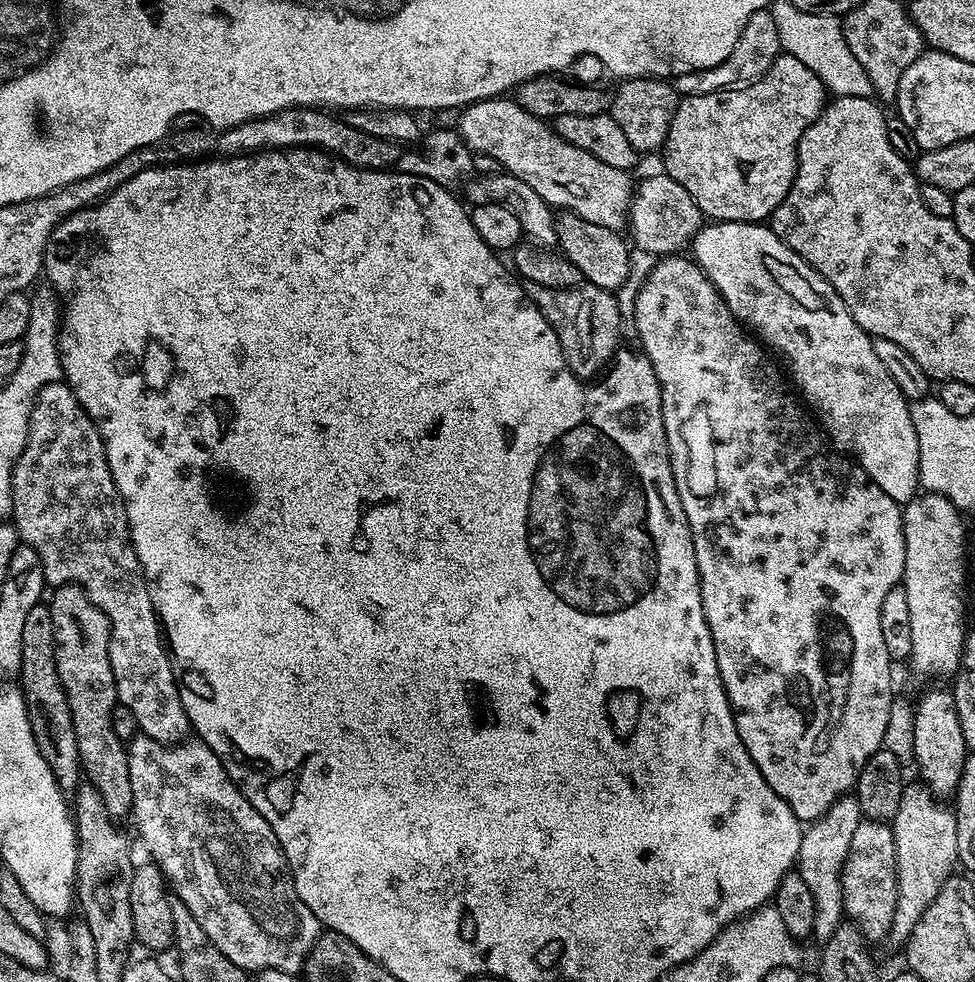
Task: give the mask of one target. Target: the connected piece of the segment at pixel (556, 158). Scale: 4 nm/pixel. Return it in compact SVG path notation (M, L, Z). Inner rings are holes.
M515 99L480 100L477 104L469 104L459 116L460 136L469 148L469 153L496 159L503 171L522 178L522 182L526 182L526 186L531 186L545 202L552 205L553 209L578 214L578 218L594 222L594 226L620 230L627 225L628 209L632 207L633 177L614 166L606 166L606 162L598 162L594 154L566 142L549 125L547 128L544 125L547 123L541 117L527 112Z

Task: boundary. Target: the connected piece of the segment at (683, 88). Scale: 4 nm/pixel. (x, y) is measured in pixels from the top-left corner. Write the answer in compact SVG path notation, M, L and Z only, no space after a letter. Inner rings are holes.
M768 10L755 12L750 18L750 22L746 22L746 26L738 38L738 46L734 46L734 50L730 50L730 58L726 58L726 62L701 72L677 76L674 80L674 87L681 97L685 97L722 92L725 88L747 86L760 80L766 74L766 70L770 70L772 63L781 55L782 49L774 18Z

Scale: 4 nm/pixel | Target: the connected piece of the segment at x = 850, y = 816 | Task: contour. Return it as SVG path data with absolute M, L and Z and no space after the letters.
M855 795L841 796L830 806L826 815L809 823L803 829L804 837L796 855L795 867L798 869L802 882L806 882L810 890L810 898L814 898L815 939L823 942L829 940L834 930L842 923L844 916L844 899L842 898L842 870L846 858L850 854L850 842L854 838L854 830L858 830L861 822L860 807Z

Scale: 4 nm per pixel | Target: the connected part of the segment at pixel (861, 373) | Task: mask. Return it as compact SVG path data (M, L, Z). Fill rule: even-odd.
M764 222L705 223L699 234L692 239L690 256L710 278L741 325L751 329L773 353L781 352L784 355L784 360L792 371L794 384L796 379L798 392L800 387L799 395L818 417L831 443L854 458L860 468L866 470L869 478L883 492L890 494L890 498L894 498L896 504L903 506L917 495L920 488L918 434L914 434L910 402L902 394L902 390L898 390L898 382L890 378L890 370L882 366L878 354L874 354L873 337L864 332L858 322L854 322L850 310L845 306L843 298L836 293L834 286L830 286L830 282L826 282L826 278L822 278L822 274L811 268L797 252L790 250L790 246L786 246L786 242L782 242L778 234L774 234Z

